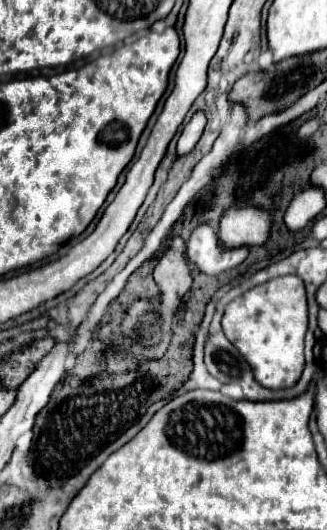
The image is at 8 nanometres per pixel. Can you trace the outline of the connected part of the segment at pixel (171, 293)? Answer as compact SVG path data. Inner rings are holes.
M173 237L173 243L161 255L153 271L153 278L161 291L161 303L157 303L159 311L175 313L181 305L183 295L191 287L189 261L185 257L185 241L181 237Z

